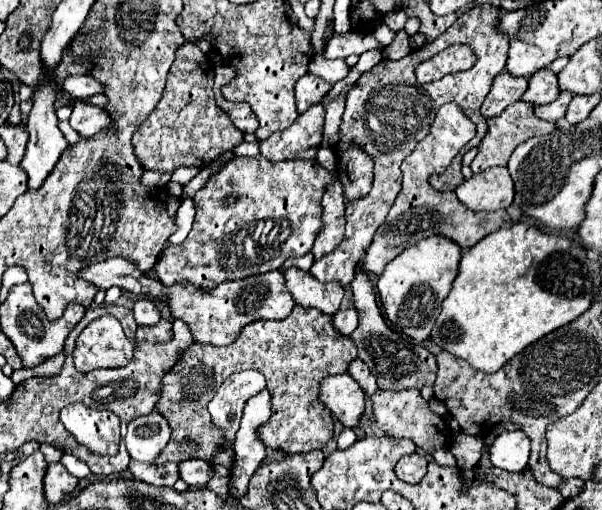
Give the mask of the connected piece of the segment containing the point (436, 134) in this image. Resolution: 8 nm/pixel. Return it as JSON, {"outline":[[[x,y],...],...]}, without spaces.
{"outline":[[[448,102],[438,110],[438,114],[430,126],[430,132],[424,136],[424,140],[420,140],[416,144],[412,154],[406,156],[402,162],[402,176],[404,176],[402,190],[386,216],[386,224],[382,224],[378,228],[378,232],[374,234],[374,240],[362,260],[362,268],[368,274],[380,276],[390,260],[394,260],[404,248],[420,242],[422,238],[428,238],[434,234],[448,236],[462,250],[468,250],[476,242],[480,242],[484,236],[488,236],[490,232],[498,230],[500,226],[508,226],[512,222],[510,216],[506,214],[506,210],[472,212],[464,204],[460,204],[460,200],[456,198],[454,192],[440,192],[428,184],[428,176],[446,170],[450,166],[452,158],[474,136],[476,136],[476,126],[458,104]]]}

